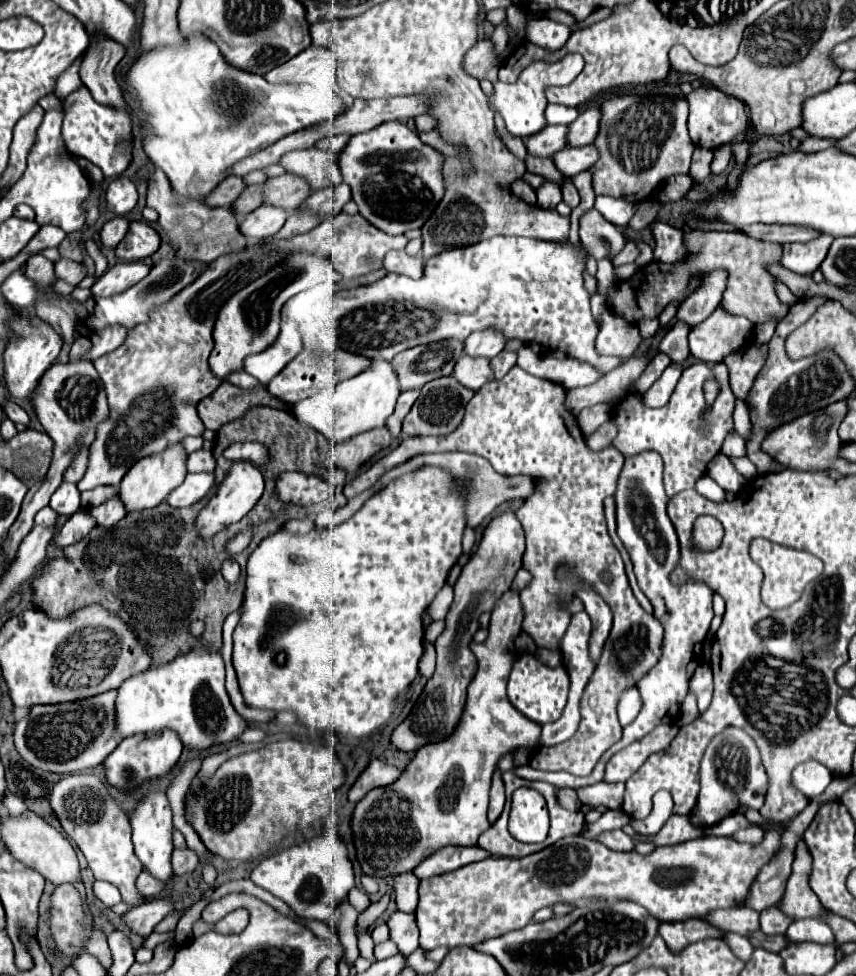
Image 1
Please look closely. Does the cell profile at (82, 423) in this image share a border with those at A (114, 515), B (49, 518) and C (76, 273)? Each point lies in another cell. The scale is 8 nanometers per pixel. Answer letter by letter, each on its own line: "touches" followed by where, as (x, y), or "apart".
A: apart
B: touches (37, 512)
C: apart

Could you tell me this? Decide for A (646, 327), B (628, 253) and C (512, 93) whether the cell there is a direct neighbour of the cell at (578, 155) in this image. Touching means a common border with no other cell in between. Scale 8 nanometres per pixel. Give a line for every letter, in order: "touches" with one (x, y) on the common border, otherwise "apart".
A: apart
B: apart
C: apart

